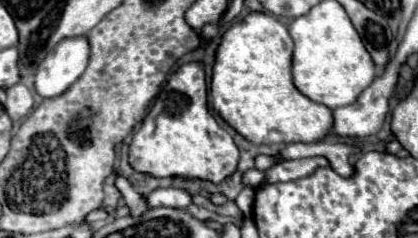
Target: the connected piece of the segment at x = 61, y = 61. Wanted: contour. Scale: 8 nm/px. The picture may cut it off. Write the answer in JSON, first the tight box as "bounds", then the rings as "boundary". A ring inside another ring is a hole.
{"bounds":[35,37,89,97],"boundary":[[[65,37],[49,51],[35,73],[35,89],[41,97],[57,97],[67,91],[89,63],[89,41],[83,37]]]}

